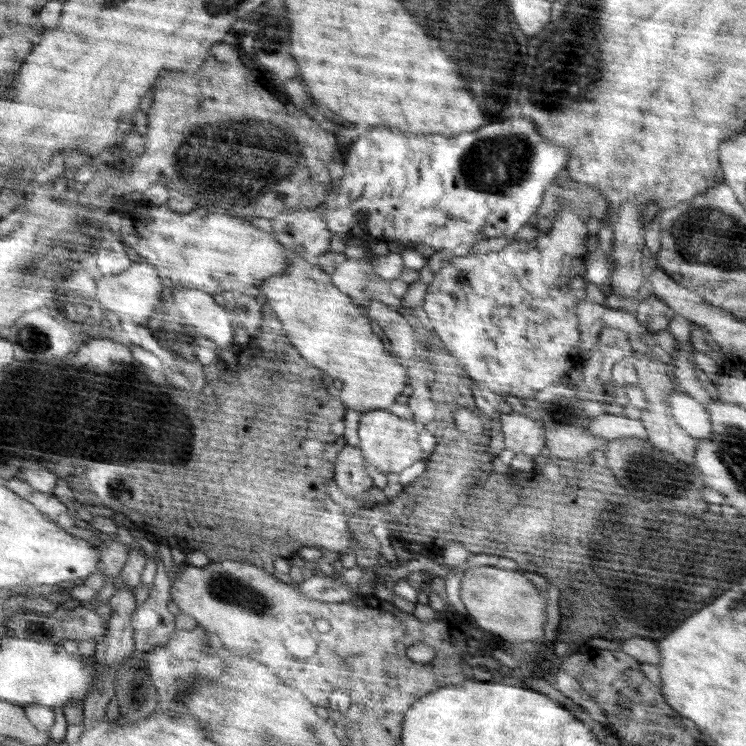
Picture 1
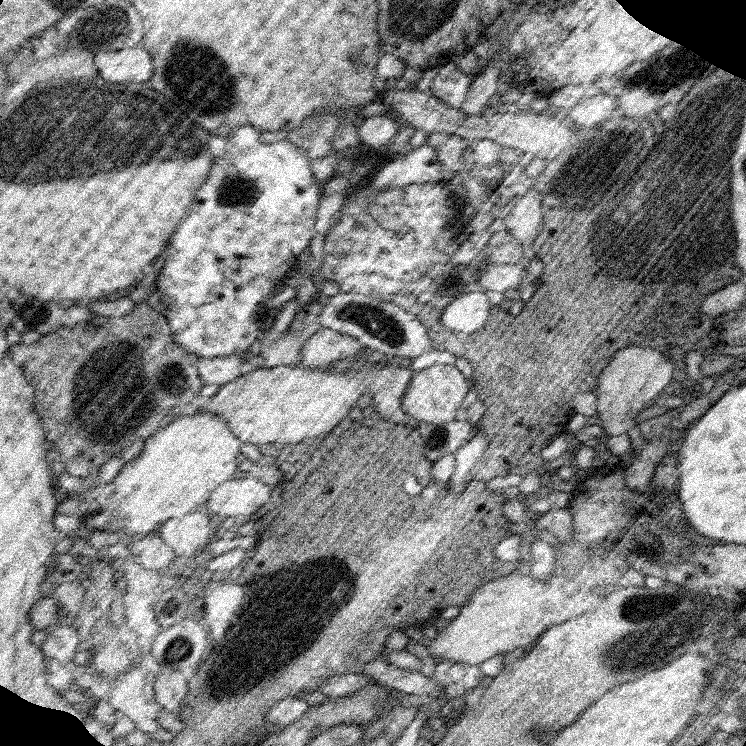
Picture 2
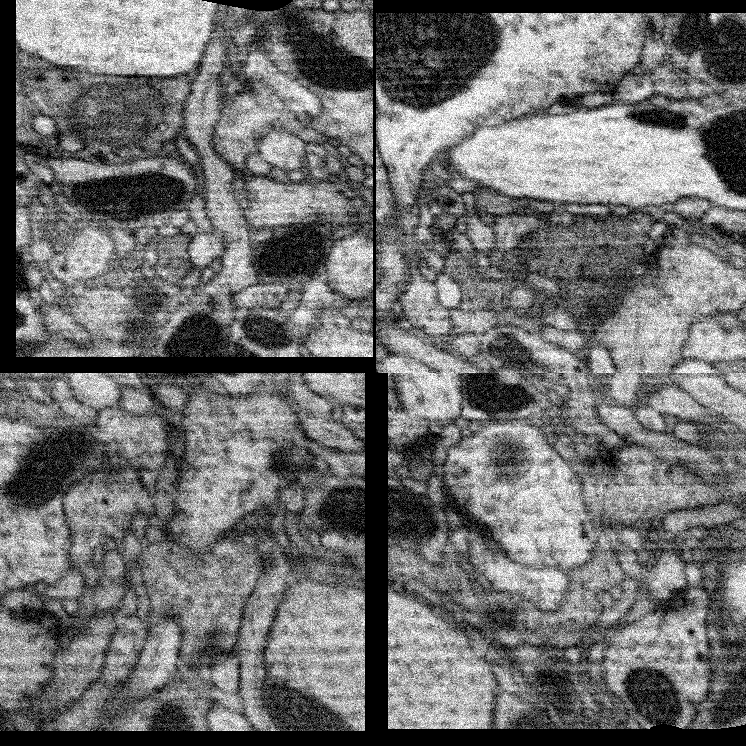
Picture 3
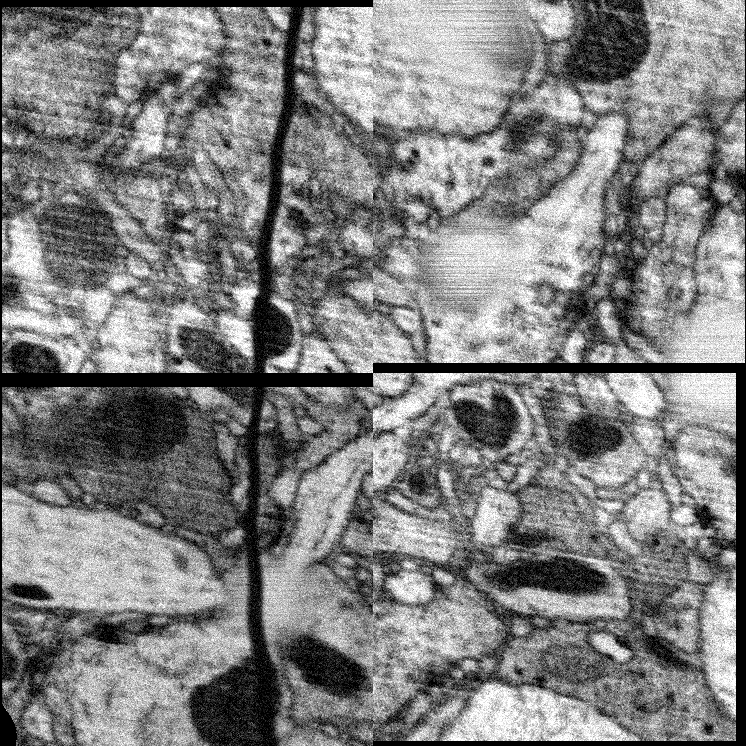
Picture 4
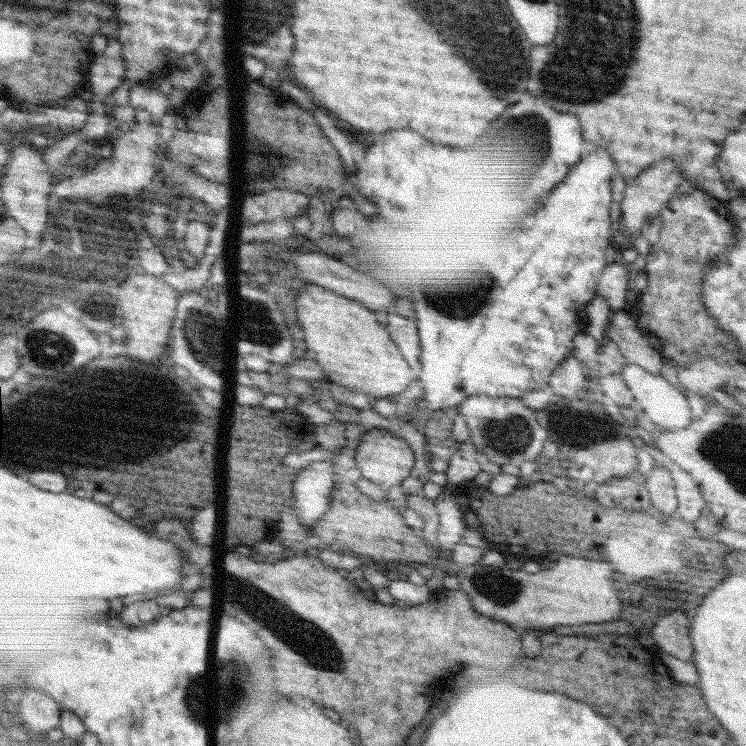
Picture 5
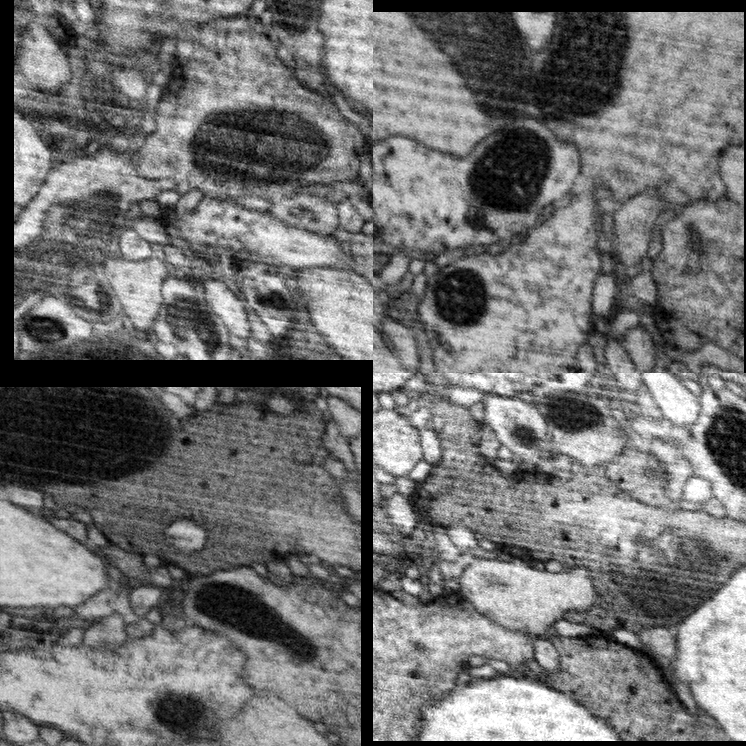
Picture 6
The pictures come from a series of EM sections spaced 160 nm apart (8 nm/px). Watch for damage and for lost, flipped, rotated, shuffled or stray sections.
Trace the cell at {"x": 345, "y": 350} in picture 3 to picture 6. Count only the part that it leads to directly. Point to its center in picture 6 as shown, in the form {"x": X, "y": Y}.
{"x": 364, "y": 327}

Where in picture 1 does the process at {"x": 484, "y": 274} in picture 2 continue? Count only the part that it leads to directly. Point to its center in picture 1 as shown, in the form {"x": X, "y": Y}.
{"x": 523, "y": 434}

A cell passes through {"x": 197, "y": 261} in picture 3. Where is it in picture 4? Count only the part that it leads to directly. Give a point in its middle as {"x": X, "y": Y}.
{"x": 498, "y": 512}

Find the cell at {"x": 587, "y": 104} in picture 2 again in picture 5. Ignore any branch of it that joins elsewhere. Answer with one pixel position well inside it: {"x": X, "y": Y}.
{"x": 662, "y": 403}

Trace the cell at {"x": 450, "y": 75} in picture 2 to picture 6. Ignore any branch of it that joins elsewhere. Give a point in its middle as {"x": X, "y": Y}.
{"x": 637, "y": 342}

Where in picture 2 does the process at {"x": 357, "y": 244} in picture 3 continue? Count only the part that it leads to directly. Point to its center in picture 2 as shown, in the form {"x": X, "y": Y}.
{"x": 435, "y": 393}

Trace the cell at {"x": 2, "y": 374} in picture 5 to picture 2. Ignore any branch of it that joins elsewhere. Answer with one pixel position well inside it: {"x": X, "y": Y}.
{"x": 171, "y": 687}

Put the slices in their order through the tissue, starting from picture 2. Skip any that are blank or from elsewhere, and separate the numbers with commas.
2, 1, 6, 5, 4, 3

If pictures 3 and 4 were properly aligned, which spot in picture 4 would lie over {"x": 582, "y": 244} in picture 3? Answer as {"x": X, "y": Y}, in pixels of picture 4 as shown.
{"x": 164, "y": 484}

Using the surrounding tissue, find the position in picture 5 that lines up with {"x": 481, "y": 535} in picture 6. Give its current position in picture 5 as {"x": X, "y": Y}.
{"x": 473, "y": 541}

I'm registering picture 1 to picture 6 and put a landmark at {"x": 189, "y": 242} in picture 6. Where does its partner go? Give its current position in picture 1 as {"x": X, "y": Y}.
{"x": 175, "y": 256}

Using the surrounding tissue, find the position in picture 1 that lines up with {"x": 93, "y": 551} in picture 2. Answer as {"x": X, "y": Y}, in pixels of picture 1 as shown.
{"x": 82, "y": 213}

